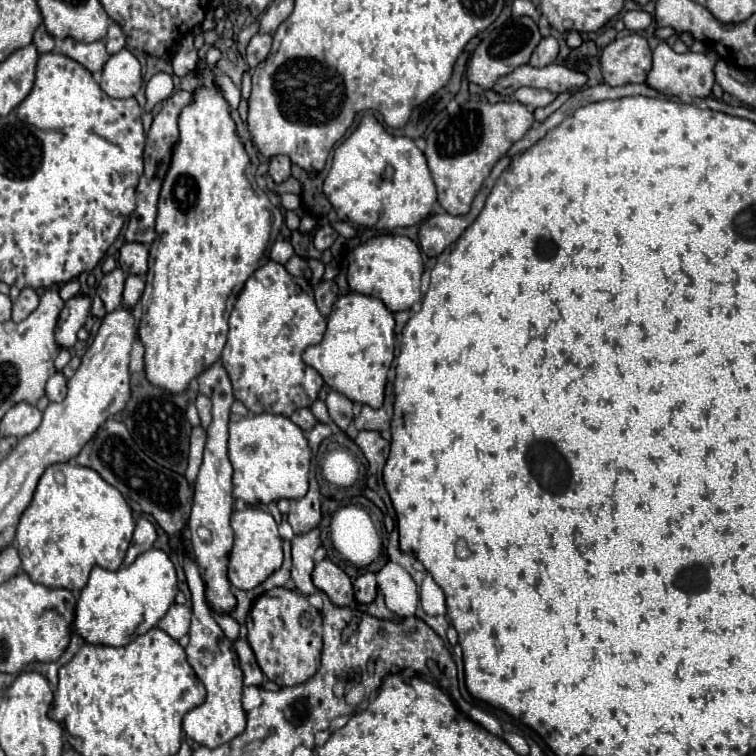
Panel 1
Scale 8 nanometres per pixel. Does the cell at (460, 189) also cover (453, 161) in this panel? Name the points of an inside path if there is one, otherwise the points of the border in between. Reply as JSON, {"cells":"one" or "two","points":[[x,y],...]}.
{"cells":"one","points":[[459,174]]}

